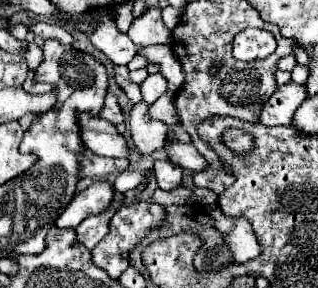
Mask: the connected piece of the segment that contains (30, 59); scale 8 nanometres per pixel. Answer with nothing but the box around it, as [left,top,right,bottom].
[19,42,43,70]

